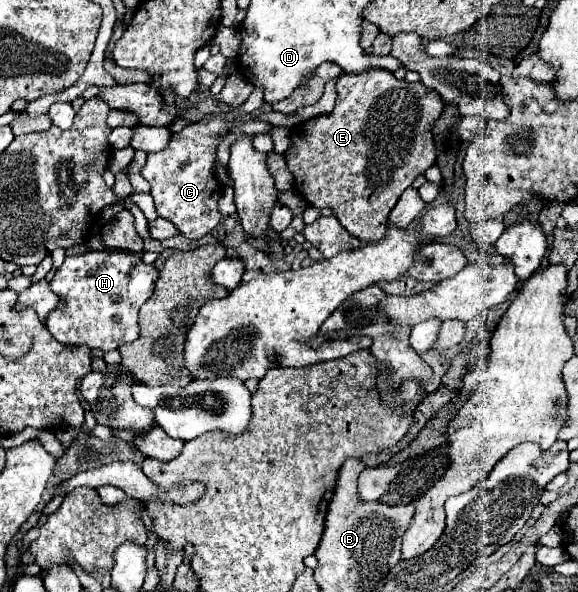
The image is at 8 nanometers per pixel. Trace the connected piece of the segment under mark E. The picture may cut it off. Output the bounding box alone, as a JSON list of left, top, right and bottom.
[284,70,444,242]

